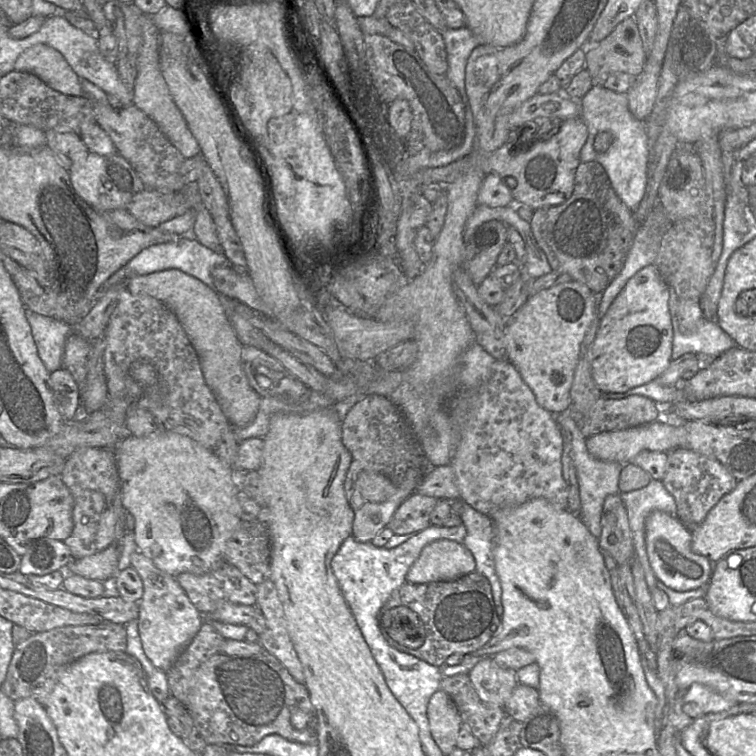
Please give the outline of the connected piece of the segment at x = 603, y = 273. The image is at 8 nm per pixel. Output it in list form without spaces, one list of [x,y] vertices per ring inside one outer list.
[[[595,161],[581,162],[571,197],[560,205],[534,210],[530,226],[552,270],[568,274],[594,294],[602,294],[620,273],[638,228],[633,211],[617,196],[605,169]]]

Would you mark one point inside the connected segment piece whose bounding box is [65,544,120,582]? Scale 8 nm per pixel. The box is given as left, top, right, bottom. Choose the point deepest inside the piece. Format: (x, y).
(103, 565)

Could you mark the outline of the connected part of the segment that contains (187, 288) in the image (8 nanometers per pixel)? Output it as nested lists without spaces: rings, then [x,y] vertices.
[[[175,269],[133,276],[126,287],[133,295],[148,295],[159,300],[176,315],[197,353],[205,381],[230,424],[234,427],[250,425],[258,412],[261,396],[251,387],[244,372],[243,345],[217,294],[200,280]]]

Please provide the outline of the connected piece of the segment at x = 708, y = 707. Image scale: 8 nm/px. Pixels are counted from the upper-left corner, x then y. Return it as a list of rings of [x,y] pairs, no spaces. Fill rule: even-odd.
[[[693,683],[683,692],[682,709],[693,719],[709,713],[725,711],[737,704],[737,702],[725,698],[715,690],[701,683]]]

